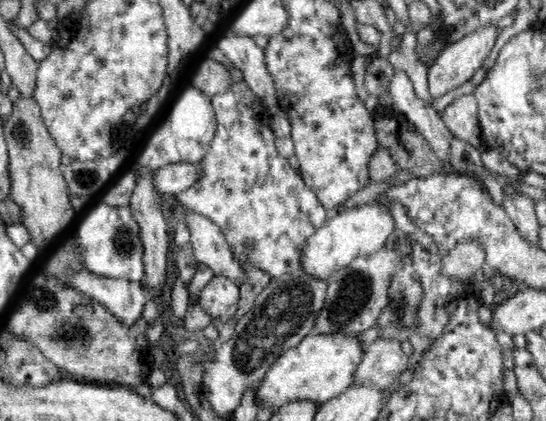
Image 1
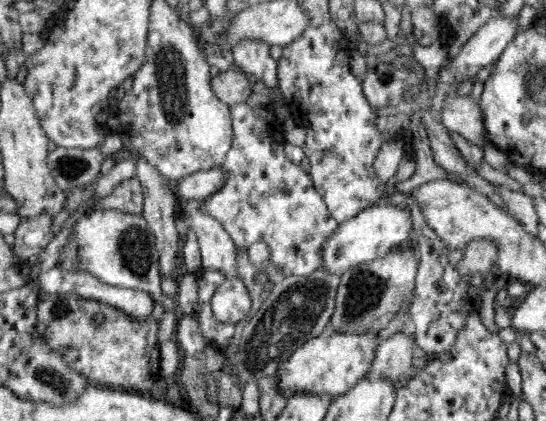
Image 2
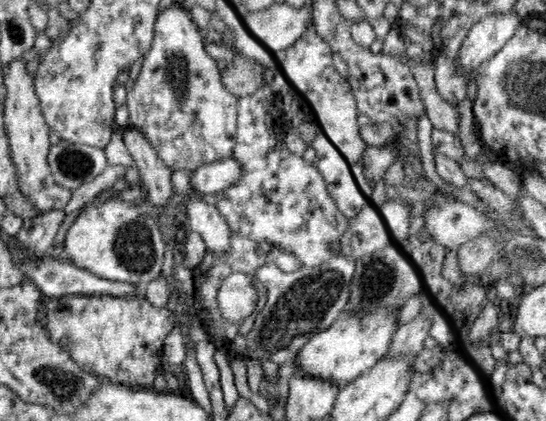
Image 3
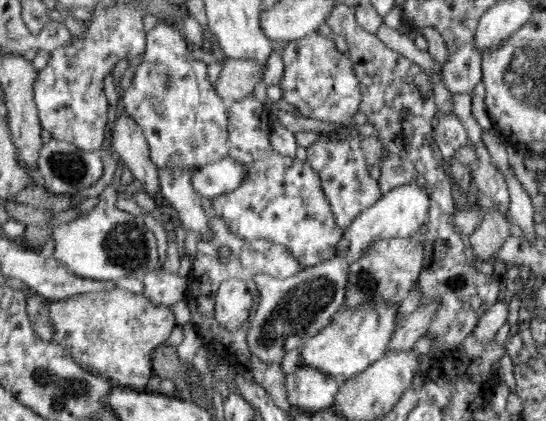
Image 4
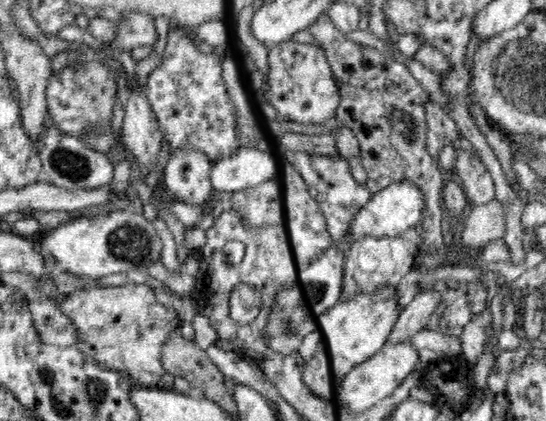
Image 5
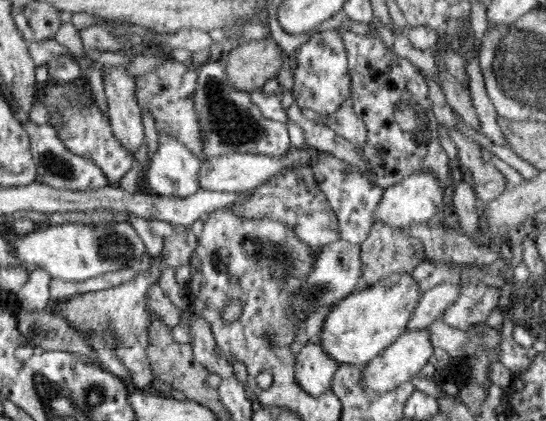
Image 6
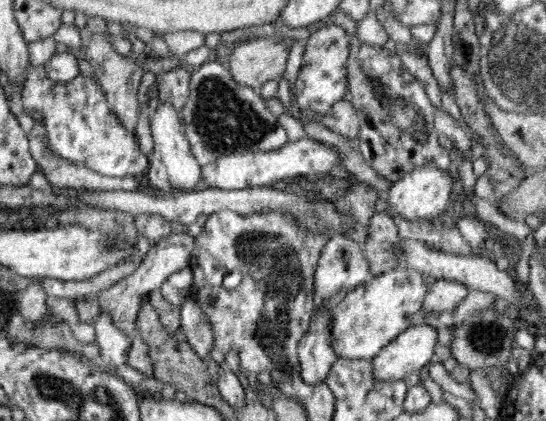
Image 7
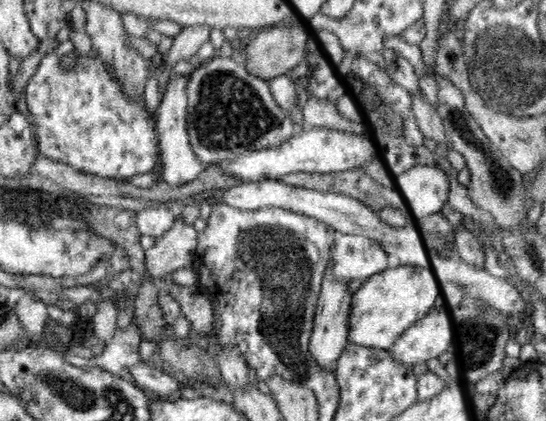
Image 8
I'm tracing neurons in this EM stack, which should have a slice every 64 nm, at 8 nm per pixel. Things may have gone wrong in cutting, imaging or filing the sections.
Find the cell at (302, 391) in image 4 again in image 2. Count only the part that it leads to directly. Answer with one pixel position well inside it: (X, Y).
(304, 412)

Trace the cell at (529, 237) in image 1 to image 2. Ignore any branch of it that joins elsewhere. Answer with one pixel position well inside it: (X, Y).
(523, 209)

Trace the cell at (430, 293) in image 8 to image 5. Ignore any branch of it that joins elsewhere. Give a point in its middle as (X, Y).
(350, 334)

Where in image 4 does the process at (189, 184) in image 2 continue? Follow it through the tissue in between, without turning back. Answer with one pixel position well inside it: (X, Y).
(216, 180)

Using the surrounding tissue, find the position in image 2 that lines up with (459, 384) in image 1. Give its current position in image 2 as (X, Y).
(466, 389)

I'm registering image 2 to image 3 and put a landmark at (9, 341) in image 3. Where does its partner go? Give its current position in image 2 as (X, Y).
(7, 342)

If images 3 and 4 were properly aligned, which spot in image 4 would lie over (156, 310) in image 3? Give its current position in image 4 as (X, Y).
(152, 313)

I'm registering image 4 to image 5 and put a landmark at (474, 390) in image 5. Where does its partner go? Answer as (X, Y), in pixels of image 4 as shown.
(482, 388)

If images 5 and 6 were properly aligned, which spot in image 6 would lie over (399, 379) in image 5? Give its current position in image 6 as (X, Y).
(409, 376)

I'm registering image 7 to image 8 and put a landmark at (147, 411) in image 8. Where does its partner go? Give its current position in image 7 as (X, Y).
(142, 413)

